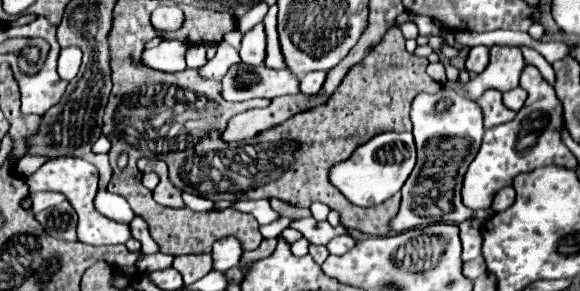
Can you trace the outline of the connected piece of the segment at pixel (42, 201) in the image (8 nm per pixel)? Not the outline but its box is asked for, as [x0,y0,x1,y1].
[30,192,66,214]

